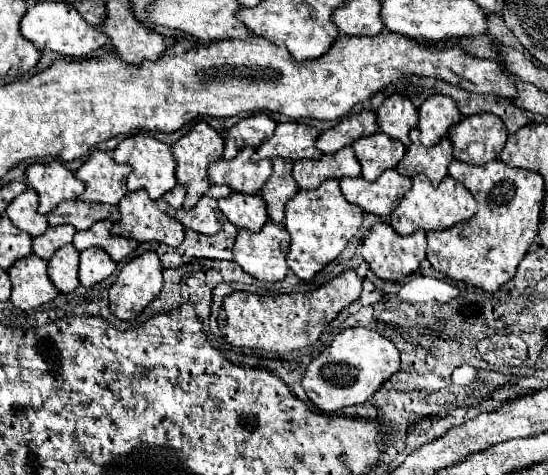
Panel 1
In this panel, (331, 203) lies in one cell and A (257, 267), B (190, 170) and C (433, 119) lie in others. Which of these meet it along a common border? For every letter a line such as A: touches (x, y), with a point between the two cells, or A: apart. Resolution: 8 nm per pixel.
A: touches (288, 248)
B: apart
C: apart

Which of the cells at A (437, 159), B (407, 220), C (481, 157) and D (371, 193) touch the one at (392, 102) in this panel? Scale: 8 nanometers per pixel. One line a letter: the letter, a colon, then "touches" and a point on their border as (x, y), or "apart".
A: touches (409, 137)
B: apart
C: apart
D: apart

